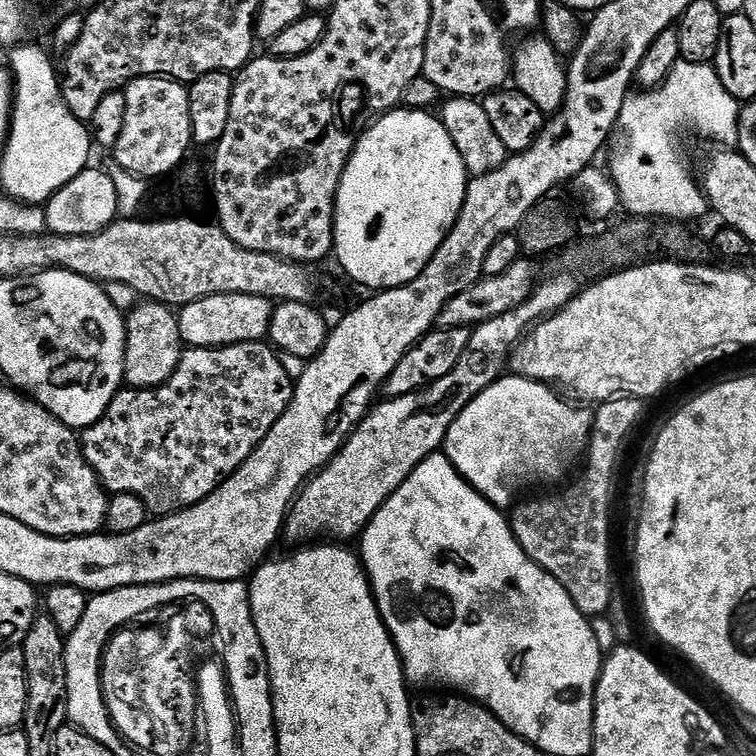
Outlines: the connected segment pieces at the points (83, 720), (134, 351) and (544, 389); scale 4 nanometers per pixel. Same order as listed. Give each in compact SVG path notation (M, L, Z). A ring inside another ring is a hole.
M171 580L168 584L144 584L140 588L119 588L113 592L102 592L93 595L88 601L82 620L77 628L67 637L66 672L68 678L68 719L75 727L84 732L91 740L99 740L113 750L122 750L122 740L112 734L108 728L102 704L100 704L100 670L104 654L112 642L114 632L124 630L124 620L134 616L158 616L162 614L162 602L174 600L182 596L182 604L186 604L186 594L202 596L204 580Z
M140 302L135 309L127 313L128 341L124 371L127 383L131 387L148 384L151 388L159 388L174 374L186 349L185 343L180 338L177 317L177 313L169 305L155 302Z
M505 374L465 406L446 434L442 445L443 455L495 508L511 509L517 503L516 495L519 492L535 484L552 484L562 479L575 466L576 459L579 456L581 459L587 453L588 439L592 436L593 413L584 408L571 408L552 392L555 391L539 380Z

